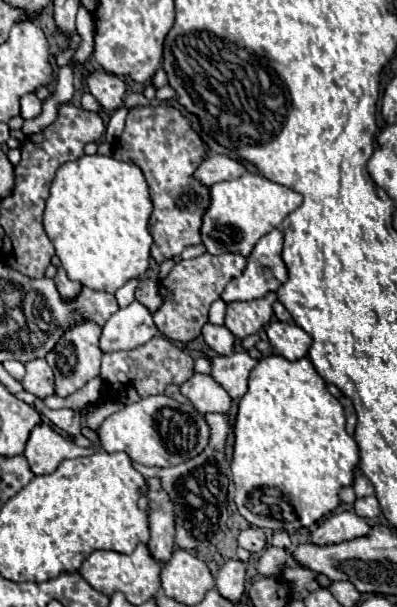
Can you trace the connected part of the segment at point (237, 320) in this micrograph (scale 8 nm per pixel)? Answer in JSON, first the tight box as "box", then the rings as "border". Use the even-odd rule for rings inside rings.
{"box":[226,292,276,338],"border":[[[268,292],[264,298],[250,302],[234,302],[228,304],[226,310],[226,328],[238,338],[246,338],[256,334],[272,320],[272,304],[276,302],[276,292]]]}

